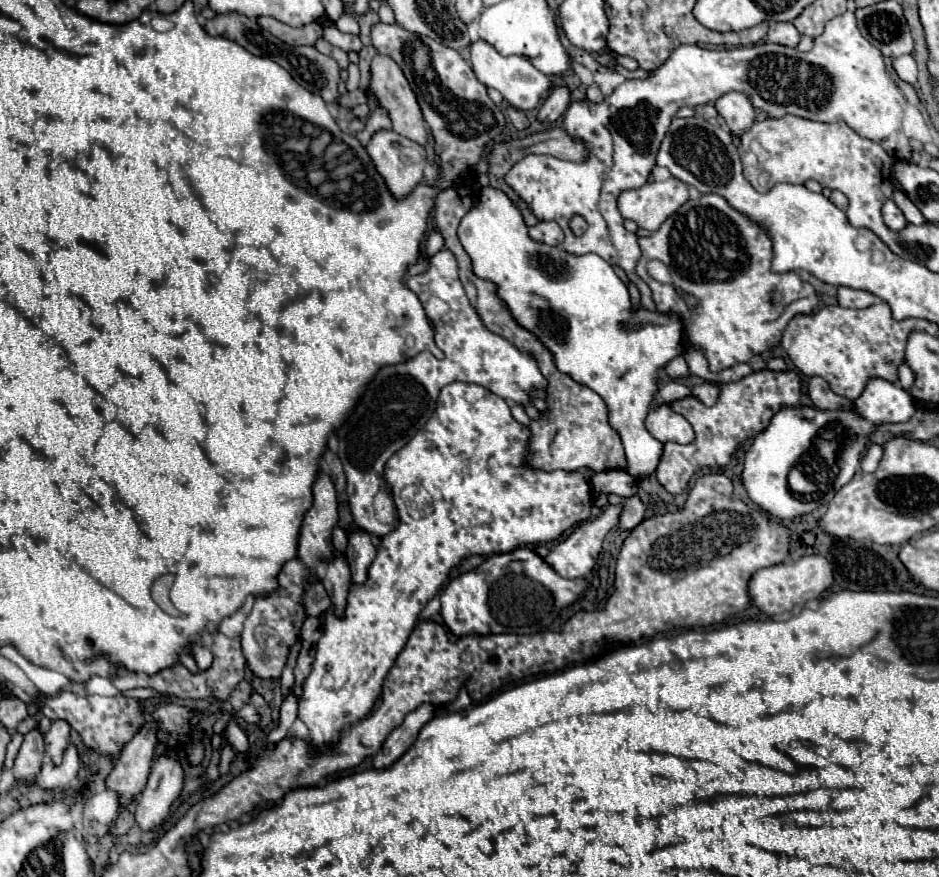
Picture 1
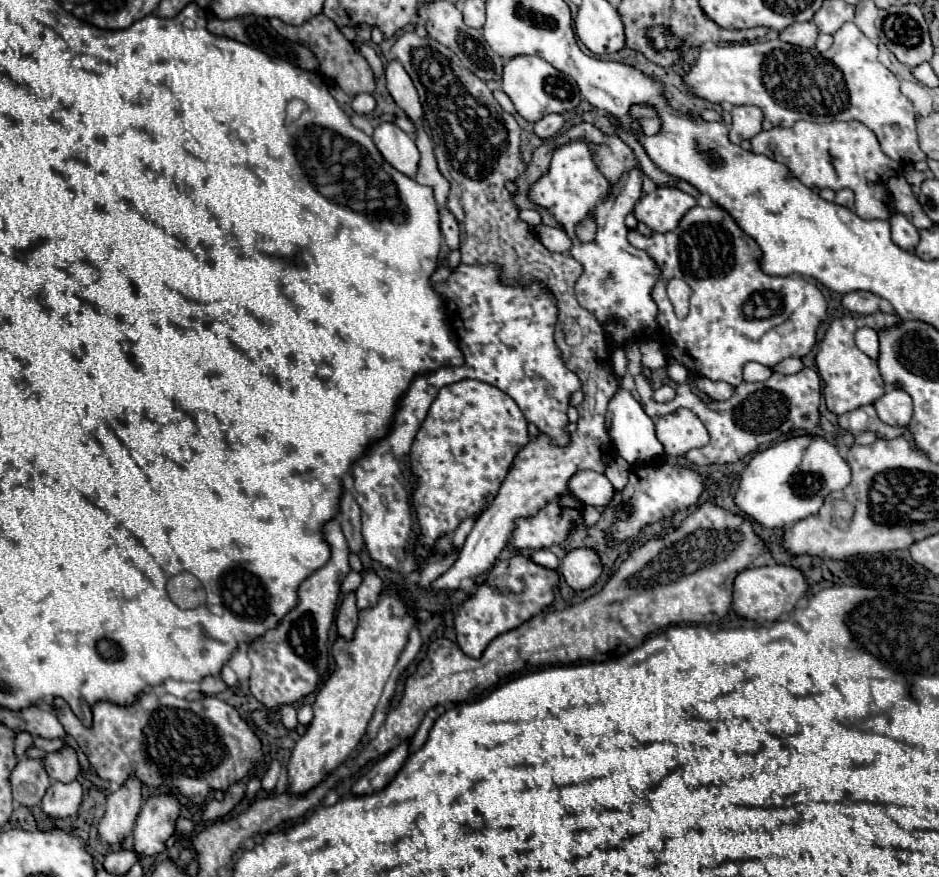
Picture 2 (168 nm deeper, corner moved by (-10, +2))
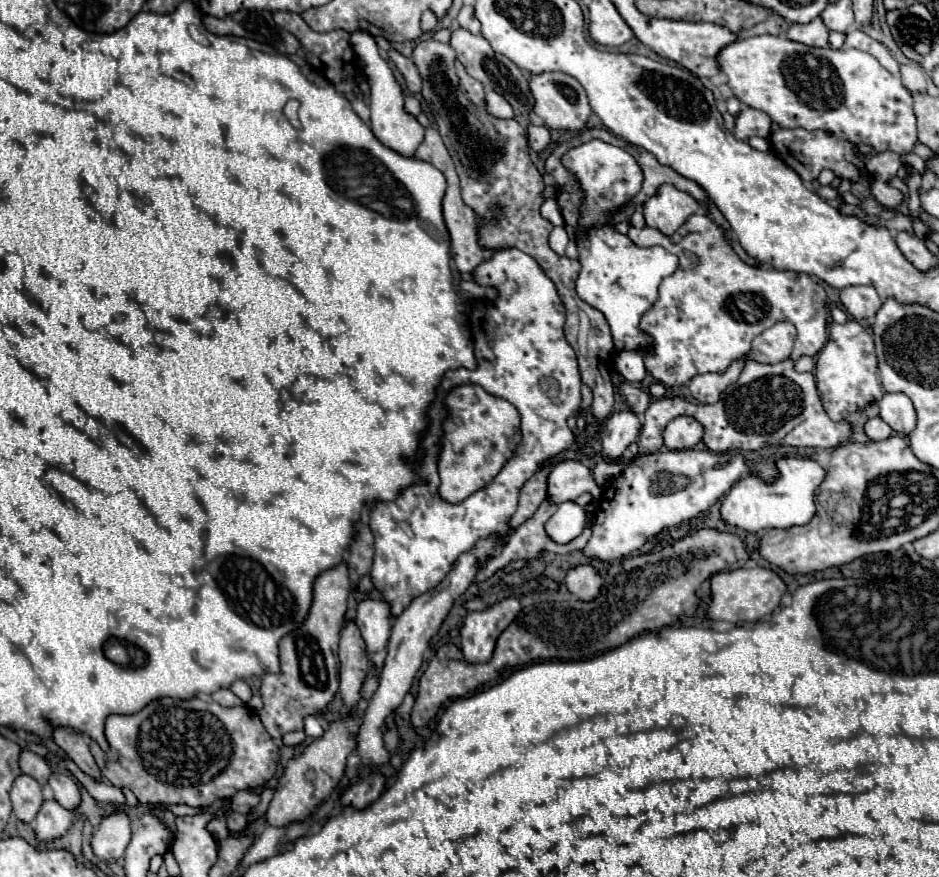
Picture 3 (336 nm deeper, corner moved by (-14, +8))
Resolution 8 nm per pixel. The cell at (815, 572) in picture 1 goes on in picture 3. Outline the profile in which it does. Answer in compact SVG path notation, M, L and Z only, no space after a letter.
M739 568L733 572L719 572L711 578L711 604L707 610L707 616L711 620L745 620L745 622L753 622L759 620L763 616L773 614L779 604L783 594L787 592L787 584L783 582L783 578L779 574L775 574L769 568Z

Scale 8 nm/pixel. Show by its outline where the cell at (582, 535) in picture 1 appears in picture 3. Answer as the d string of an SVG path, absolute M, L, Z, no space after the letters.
M579 564L579 566L573 566L567 572L565 584L581 600L591 600L591 598L595 598L595 594L599 594L601 576L599 576L599 572L597 572L595 566L591 566L591 564Z

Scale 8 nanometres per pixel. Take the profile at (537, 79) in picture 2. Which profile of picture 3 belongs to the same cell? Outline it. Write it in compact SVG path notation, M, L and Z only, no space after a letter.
M541 72L529 76L529 88L533 94L533 112L545 122L547 128L555 130L583 130L591 116L591 106L587 102L587 92L569 74L563 72Z

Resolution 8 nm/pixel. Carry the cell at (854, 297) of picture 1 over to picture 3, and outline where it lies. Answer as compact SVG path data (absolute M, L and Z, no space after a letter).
M849 286L841 290L841 304L855 320L867 320L879 310L881 298L873 286Z

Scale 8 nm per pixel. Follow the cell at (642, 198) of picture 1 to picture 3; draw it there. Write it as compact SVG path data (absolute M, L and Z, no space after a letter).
M663 184L655 196L643 204L643 216L647 226L663 230L671 236L691 214L699 214L701 204L687 192L677 190L671 184Z

